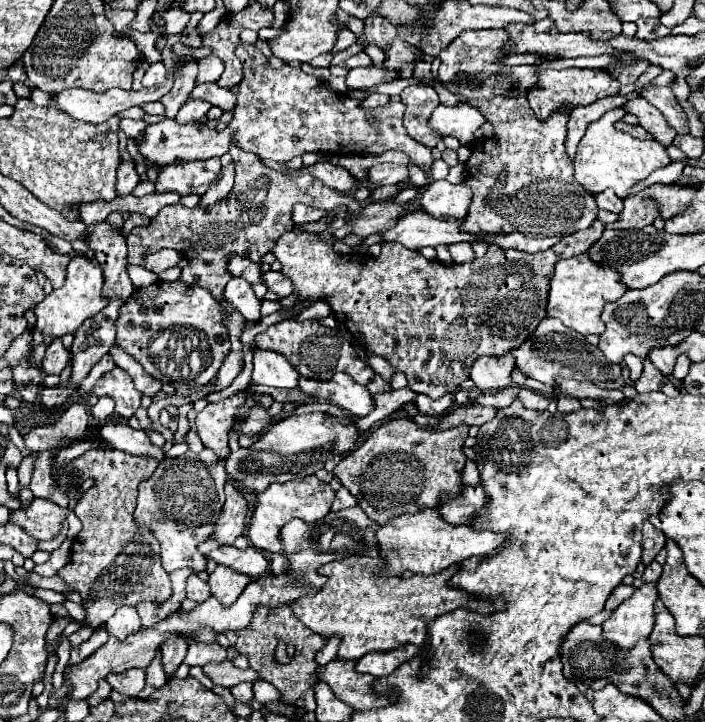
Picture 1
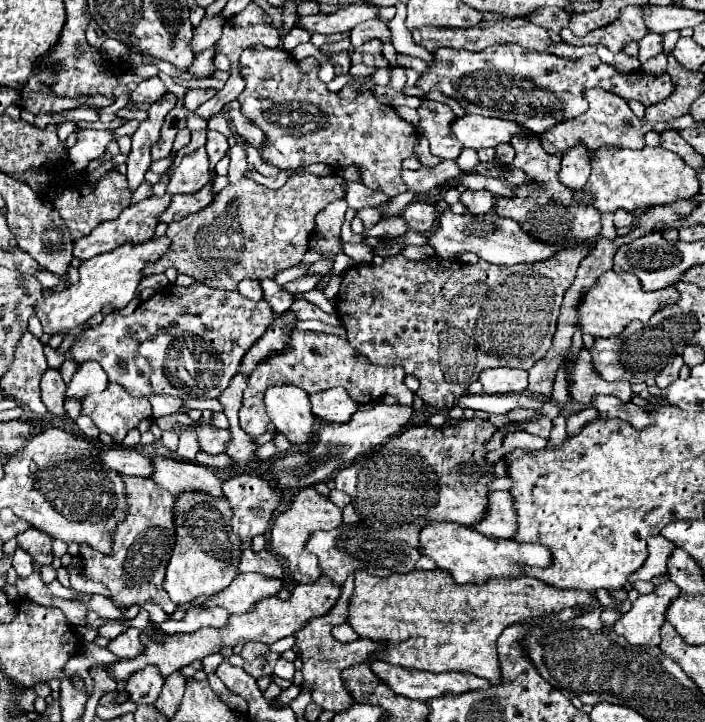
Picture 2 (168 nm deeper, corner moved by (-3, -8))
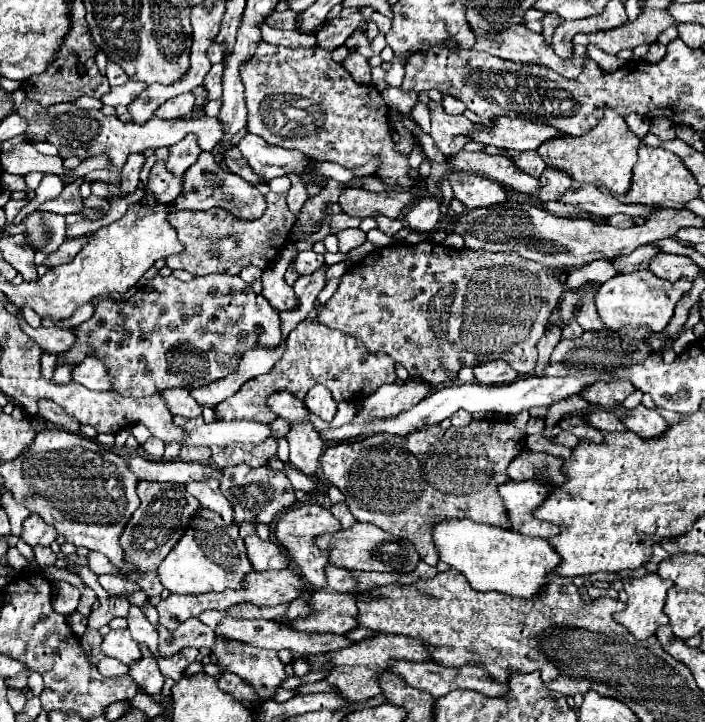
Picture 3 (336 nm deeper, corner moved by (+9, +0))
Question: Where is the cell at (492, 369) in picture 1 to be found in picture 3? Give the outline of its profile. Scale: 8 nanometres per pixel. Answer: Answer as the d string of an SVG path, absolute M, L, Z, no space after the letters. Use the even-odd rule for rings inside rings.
M502 360L478 364L474 368L474 374L480 384L510 384L518 378L518 374L512 368L508 368L508 364L504 364Z

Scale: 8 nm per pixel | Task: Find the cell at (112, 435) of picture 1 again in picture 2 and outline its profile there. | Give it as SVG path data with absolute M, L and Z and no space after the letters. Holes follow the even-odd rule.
M152 456L152 474L150 480L154 480L160 488L180 494L186 490L198 490L206 492L214 498L222 496L222 482L210 468L200 466L196 462L184 462L174 458L160 458Z

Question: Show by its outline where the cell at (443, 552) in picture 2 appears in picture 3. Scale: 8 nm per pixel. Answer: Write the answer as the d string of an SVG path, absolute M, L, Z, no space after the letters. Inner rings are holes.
M446 520L436 524L432 532L440 560L462 572L470 586L480 592L494 590L518 598L538 596L548 584L554 568L562 562L548 540L520 536L498 526L476 524L472 520Z

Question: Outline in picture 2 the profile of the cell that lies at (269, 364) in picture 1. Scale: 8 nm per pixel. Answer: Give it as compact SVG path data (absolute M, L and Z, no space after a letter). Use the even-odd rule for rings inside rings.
M274 384L264 392L264 404L274 426L294 444L306 444L314 436L314 416L308 394L294 384Z

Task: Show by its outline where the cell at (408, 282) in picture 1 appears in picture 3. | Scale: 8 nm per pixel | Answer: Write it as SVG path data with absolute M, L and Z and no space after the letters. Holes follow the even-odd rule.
M426 240L420 244L406 244L404 242L404 244L396 244L396 246L378 248L372 254L368 254L362 262L348 268L348 272L342 276L338 290L326 302L324 310L318 314L318 322L322 326L336 328L344 334L358 336L362 340L362 344L368 348L368 352L384 352L384 354L392 356L398 364L402 364L408 370L410 376L420 376L420 378L428 380L430 384L436 384L436 388L444 382L448 382L448 376L452 376L452 372L458 372L462 366L478 366L484 362L492 362L492 360L508 362L518 374L532 374L534 366L536 366L536 358L538 358L536 344L544 336L550 314L554 312L554 308L558 308L560 296L564 292L564 284L554 276L554 272L562 272L562 270L546 270L532 260L524 260L516 252L486 252L486 250L470 250L470 248L458 250L458 248L448 248L448 246L436 244L432 240Z

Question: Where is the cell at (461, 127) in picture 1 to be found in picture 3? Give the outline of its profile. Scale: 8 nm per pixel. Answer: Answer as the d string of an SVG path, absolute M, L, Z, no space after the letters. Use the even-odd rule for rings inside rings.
M494 120L494 126L490 126L486 132L472 132L474 142L484 142L516 152L538 150L540 144L560 136L568 134L558 128L536 124L530 120Z

